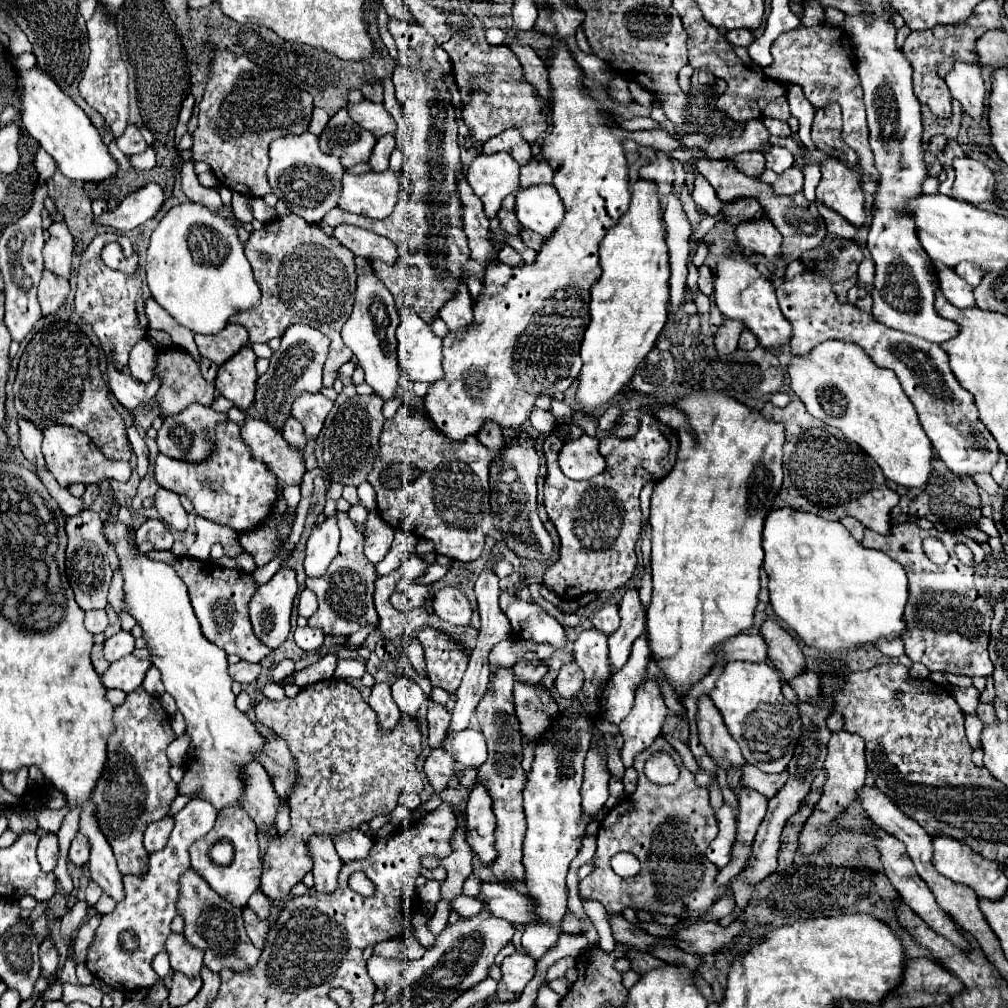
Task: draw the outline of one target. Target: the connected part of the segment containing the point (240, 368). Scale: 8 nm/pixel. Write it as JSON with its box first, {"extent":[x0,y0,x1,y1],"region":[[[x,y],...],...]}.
{"extent":[215,346,257,412],"region":[[[245,346],[239,354],[229,358],[229,362],[221,364],[217,370],[215,386],[221,392],[223,398],[231,400],[235,408],[245,412],[255,396],[255,380],[257,380],[257,370],[255,370],[255,354],[251,346]]]}

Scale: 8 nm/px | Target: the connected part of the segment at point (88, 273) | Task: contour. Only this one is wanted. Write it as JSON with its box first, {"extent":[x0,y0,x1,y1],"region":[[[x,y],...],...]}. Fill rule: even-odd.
{"extent":[75,232,149,370],"region":[[[113,232],[97,234],[81,258],[81,266],[79,266],[79,274],[77,274],[75,312],[81,316],[81,320],[85,320],[91,326],[91,330],[95,332],[95,336],[101,342],[105,356],[109,358],[109,362],[111,364],[115,362],[115,368],[123,370],[127,366],[131,348],[139,340],[145,338],[149,326],[147,326],[147,316],[145,316],[145,300],[141,294],[141,278],[139,276],[129,278],[119,270],[111,270],[101,260],[101,250],[109,242],[121,244],[125,256],[133,254],[133,246],[127,236],[113,234]]]}

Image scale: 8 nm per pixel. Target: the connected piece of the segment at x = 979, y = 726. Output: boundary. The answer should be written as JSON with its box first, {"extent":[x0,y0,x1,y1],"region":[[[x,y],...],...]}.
{"extent":[965,714,983,748],"region":[[[975,714],[965,716],[965,728],[967,728],[967,740],[973,748],[981,748],[981,732],[983,732],[983,722]]]}

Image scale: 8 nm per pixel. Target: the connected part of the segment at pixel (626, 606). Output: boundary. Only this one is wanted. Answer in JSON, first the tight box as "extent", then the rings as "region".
{"extent":[609,588,645,670],"region":[[[631,588],[623,594],[619,604],[621,608],[621,626],[609,636],[609,660],[611,664],[621,670],[631,654],[631,644],[643,634],[645,626],[645,608],[639,600],[639,590]]]}

